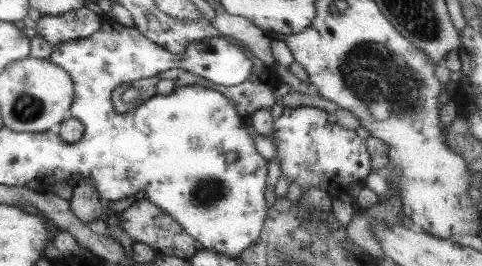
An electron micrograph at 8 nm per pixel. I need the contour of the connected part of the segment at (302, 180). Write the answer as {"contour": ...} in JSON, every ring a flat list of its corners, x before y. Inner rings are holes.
{"contour":[[299,106,296,108,288,108,284,107,282,109,282,112,279,114,279,117,274,118,272,121,273,126,271,129,273,129,273,143,274,143,274,151,276,151,276,154,274,155,274,158,278,161,279,169,280,169,280,177,282,177,286,182,287,185,297,185,299,189,302,191,308,190,308,189,321,189,321,191,325,191,327,195,331,199,337,199,337,197,340,194,349,194,354,195,353,193,350,193,348,190,348,186,350,184,354,183,362,183,366,177,366,175,372,171,371,166,369,165,369,154,367,154,367,151,365,150,365,142,363,139,360,139,357,134,353,130,345,130,345,128,342,128,341,126,337,125,337,123,329,123,327,122,327,113,326,111,323,111,322,109,317,109,316,107,311,106]]}

